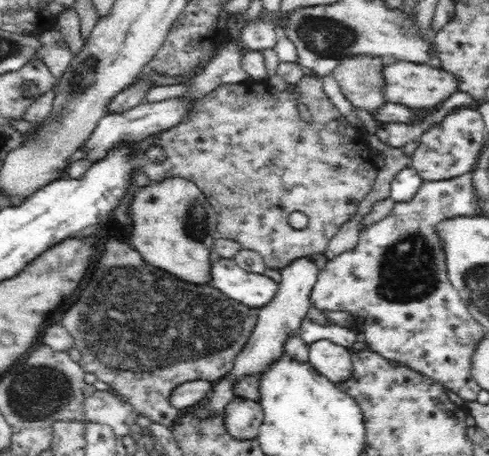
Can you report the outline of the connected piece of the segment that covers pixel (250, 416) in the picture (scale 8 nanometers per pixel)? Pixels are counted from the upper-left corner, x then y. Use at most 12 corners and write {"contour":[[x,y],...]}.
{"contour":[[234,397],[223,414],[238,440],[256,439],[261,404]]}

